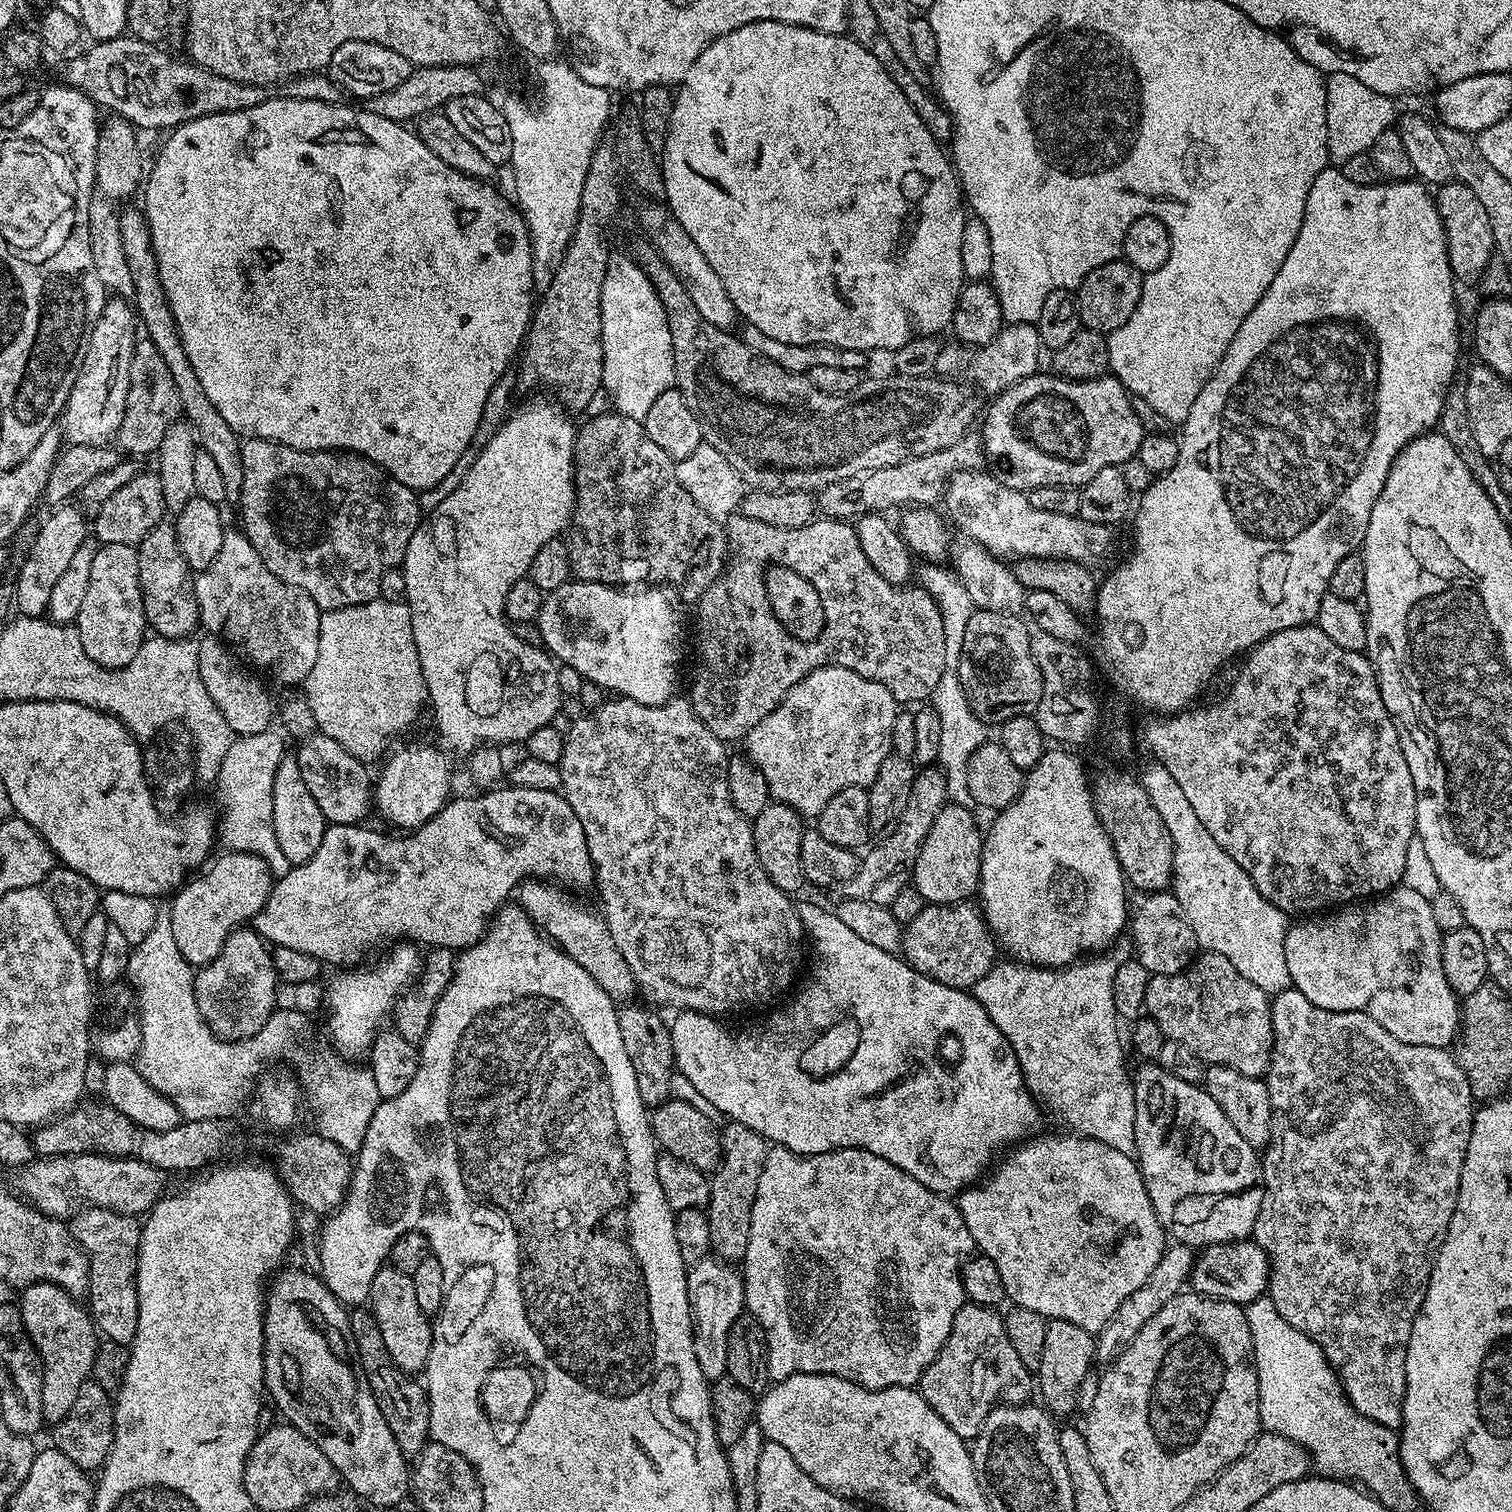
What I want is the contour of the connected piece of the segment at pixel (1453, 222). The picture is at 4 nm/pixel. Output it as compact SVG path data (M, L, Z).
M1459 182L1439 185L1434 199L1448 239L1448 257L1453 277L1461 285L1476 286L1494 254L1494 234L1490 230L1490 218L1486 218L1486 210L1482 210L1482 202L1478 202L1474 190Z

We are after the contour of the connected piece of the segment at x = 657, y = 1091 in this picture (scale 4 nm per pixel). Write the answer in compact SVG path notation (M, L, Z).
M628 1002L618 1011L618 1026L622 1030L622 1046L626 1046L626 1054L630 1058L630 1066L634 1066L634 1078L638 1078L638 1094L642 1102L649 1109L657 1108L659 1104L664 1104L672 1096L670 1090L670 1078L676 1066L674 1058L674 1046L672 1045L672 1029L660 1016L655 1016L651 1012L651 1007L643 1008L637 1002Z

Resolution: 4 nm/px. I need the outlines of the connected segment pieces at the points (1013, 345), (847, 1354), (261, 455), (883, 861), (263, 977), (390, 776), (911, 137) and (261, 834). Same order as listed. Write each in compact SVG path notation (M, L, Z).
M1008 324L1001 328L1000 333L990 343L973 347L971 351L959 342L951 343L945 343L940 349L935 375L951 378L968 386L977 384L988 398L999 396L1010 386L1035 376L1041 371L1042 345L1035 324Z
M769 1147L768 1157L762 1166L762 1178L758 1178L758 1194L750 1214L750 1242L742 1261L744 1307L765 1331L769 1381L785 1380L794 1374L830 1374L846 1378L863 1388L910 1388L919 1385L920 1375L930 1362L934 1362L946 1338L950 1338L954 1316L966 1302L961 1268L977 1251L959 1207L948 1200L951 1199L947 1195L922 1186L922 1182L910 1178L906 1170L898 1170L894 1162L878 1158L878 1154L870 1154L870 1150L836 1148L832 1152L803 1156L788 1148Z
M251 438L245 439L240 448L243 479L238 506L240 506L240 520L244 523L242 531L245 536L248 536L258 554L262 556L270 573L276 574L282 582L305 591L324 612L333 612L346 606L358 606L377 599L381 595L380 583L383 582L384 575L391 568L399 569L403 565L406 546L410 546L410 538L414 538L414 530L420 525L422 513L417 493L388 475L373 460L357 456L355 452L343 450L303 452L294 450L285 444L276 444L273 440L253 440Z
M936 766L921 767L914 778L914 786L910 786L910 799L906 801L906 810L902 810L902 818L898 818L894 834L873 843L873 848L868 853L863 853L856 876L843 885L843 895L850 900L891 906L898 892L912 884L914 866L918 862L922 842L926 842L926 834L930 834L930 826L934 826L934 818L942 814L948 803L948 787L943 771Z
M240 926L231 932L222 946L221 952L209 964L195 973L194 998L198 1002L198 1010L202 1010L202 1018L214 1030L216 1036L224 1040L245 1040L262 1031L264 1023L271 1018L277 1007L276 984L278 977L269 945L251 926Z
M412 744L409 748L400 748L394 752L383 761L385 764L380 777L375 777L374 808L396 827L393 829L415 830L434 818L434 814L438 814L438 810L442 810L448 803L452 768L443 750L432 744Z
M763 20L746 26L738 26L738 30L730 30L719 36L714 42L710 42L710 46L706 46L706 50L702 50L702 54L698 54L698 58L694 58L690 70L686 70L684 79L675 89L672 97L670 126L662 153L663 199L666 201L666 207L673 218L682 226L682 230L686 230L686 234L690 234L690 238L694 238L694 242L698 242L698 250L702 250L702 254L706 254L706 262L710 262L710 266L714 266L718 278L722 278L722 286L726 286L726 294L730 294L737 313L743 319L745 316L746 319L744 320L749 325L757 327L765 336L776 338L779 342L829 344L832 347L849 348L865 354L872 354L875 348L895 350L901 348L906 342L910 342L913 336L940 334L943 328L945 331L952 323L956 303L966 283L966 277L964 277L964 212L966 216L966 201L962 195L960 181L949 153L945 149L943 152L940 148L943 148L941 141L936 140L934 134L930 134L930 130L926 130L922 118L918 118L918 110L914 110L914 106L910 106L910 101L906 99L906 94L902 94L898 82L894 82L894 78L890 78L890 74L884 69L882 62L878 62L878 58L874 58L874 54L870 54L870 50L863 48L861 44L852 39L851 35L826 34L822 30L810 30L806 26Z
M279 731L241 735L233 739L218 773L220 812L218 808L218 840L230 852L249 852L268 863L273 873L283 874L290 865L278 838L274 838L274 773L286 754L285 737Z

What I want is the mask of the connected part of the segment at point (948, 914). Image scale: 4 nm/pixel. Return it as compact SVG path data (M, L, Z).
M972 902L962 904L925 903L921 913L908 922L904 928L902 956L908 961L909 966L918 974L926 974L930 978L934 978L934 982L942 982L942 986L971 990L978 982L978 978L985 976L998 960L998 956L996 956L998 941L992 929L985 922L983 911L975 903L973 904Z

